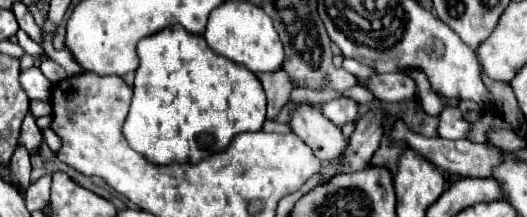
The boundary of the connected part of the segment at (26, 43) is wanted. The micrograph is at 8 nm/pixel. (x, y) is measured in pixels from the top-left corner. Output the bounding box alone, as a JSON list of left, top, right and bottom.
[16,29,42,57]

